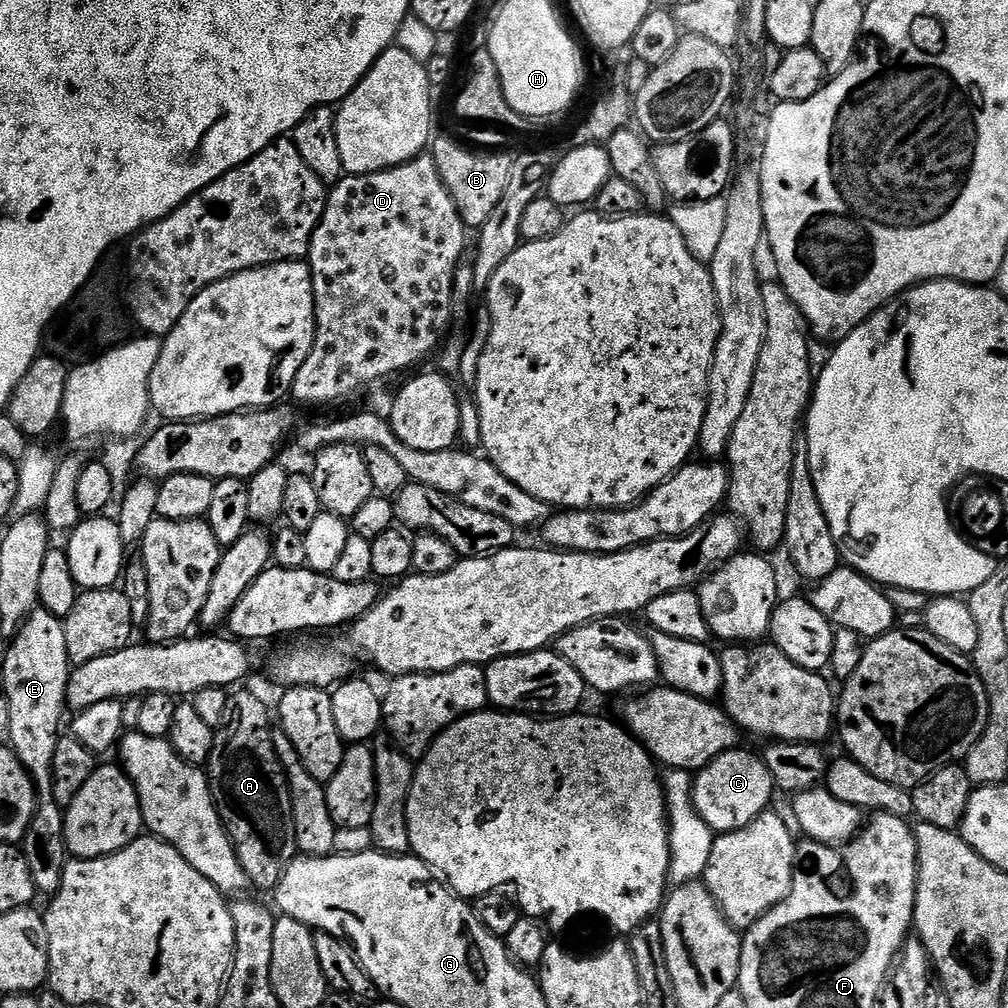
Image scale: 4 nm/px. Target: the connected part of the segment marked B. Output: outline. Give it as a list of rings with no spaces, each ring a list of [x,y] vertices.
[[[437,135],[430,144],[430,155],[438,166],[438,174],[450,190],[450,198],[454,198],[454,204],[458,206],[458,214],[464,220],[469,229],[479,230],[490,218],[490,214],[497,208],[498,202],[502,202],[502,194],[506,194],[506,182],[510,182],[510,170],[512,169],[513,157],[504,152],[475,152],[464,144],[459,144],[452,136]]]

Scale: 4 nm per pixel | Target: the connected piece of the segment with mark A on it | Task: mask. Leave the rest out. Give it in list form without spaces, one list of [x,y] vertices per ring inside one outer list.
[[[236,692],[224,704],[224,717],[212,741],[212,756],[206,765],[208,784],[212,788],[212,800],[228,831],[228,841],[234,846],[242,870],[254,889],[274,890],[280,884],[282,874],[291,866],[298,855],[294,814],[292,813],[292,787],[284,773],[284,763],[274,746],[274,720],[268,717],[268,708],[252,692]]]

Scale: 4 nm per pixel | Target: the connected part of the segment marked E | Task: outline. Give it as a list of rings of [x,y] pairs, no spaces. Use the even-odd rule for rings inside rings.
[[[38,606],[26,618],[11,644],[12,649],[4,656],[2,672],[2,679],[6,682],[6,698],[10,698],[7,743],[32,775],[38,797],[36,813],[23,838],[22,847],[26,862],[30,862],[30,874],[34,874],[37,893],[41,897],[51,898],[62,886],[64,865],[70,859],[64,841],[64,812],[52,801],[52,763],[54,750],[62,735],[60,723],[66,713],[70,675],[64,621]]]

